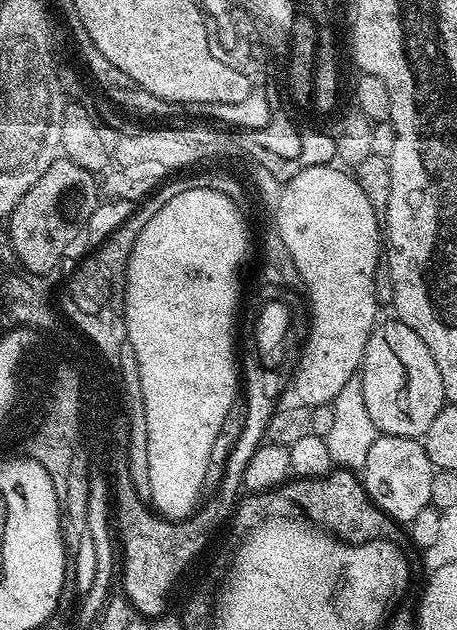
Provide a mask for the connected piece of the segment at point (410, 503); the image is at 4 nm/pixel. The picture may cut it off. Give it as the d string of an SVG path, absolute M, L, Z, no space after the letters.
M381 434L371 444L363 469L363 481L365 491L384 514L390 514L398 524L407 524L415 520L422 508L430 506L434 473L435 467L418 439Z

